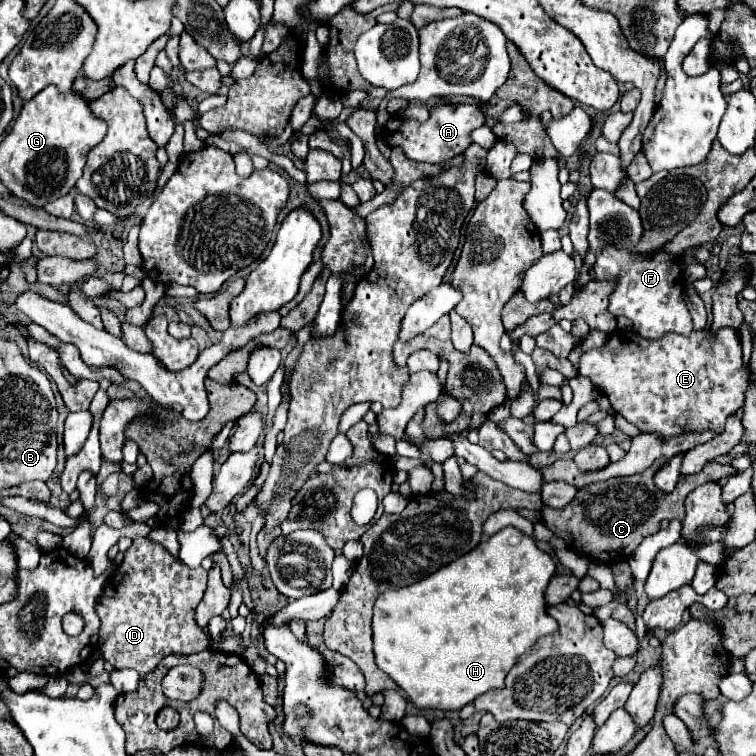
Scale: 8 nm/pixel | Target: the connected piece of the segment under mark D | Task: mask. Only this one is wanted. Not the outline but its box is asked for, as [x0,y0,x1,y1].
[97,536,209,678]

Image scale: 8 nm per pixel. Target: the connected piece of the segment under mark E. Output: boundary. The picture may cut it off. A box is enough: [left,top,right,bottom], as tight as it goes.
[579,328,749,436]

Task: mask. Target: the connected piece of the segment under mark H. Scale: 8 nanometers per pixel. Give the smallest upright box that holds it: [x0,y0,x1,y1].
[373,526,559,710]

